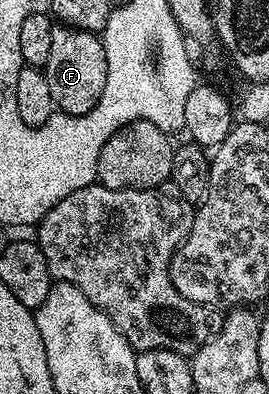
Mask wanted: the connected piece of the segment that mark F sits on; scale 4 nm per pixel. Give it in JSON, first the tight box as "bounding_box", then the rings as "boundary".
{"bounding_box":[45,24,107,114],"boundary":[[[62,24],[52,25],[51,35],[53,40],[49,43],[49,60],[45,73],[49,80],[52,103],[65,114],[89,112],[97,104],[97,100],[101,100],[101,92],[105,92],[107,83],[103,39],[98,33]]]}

